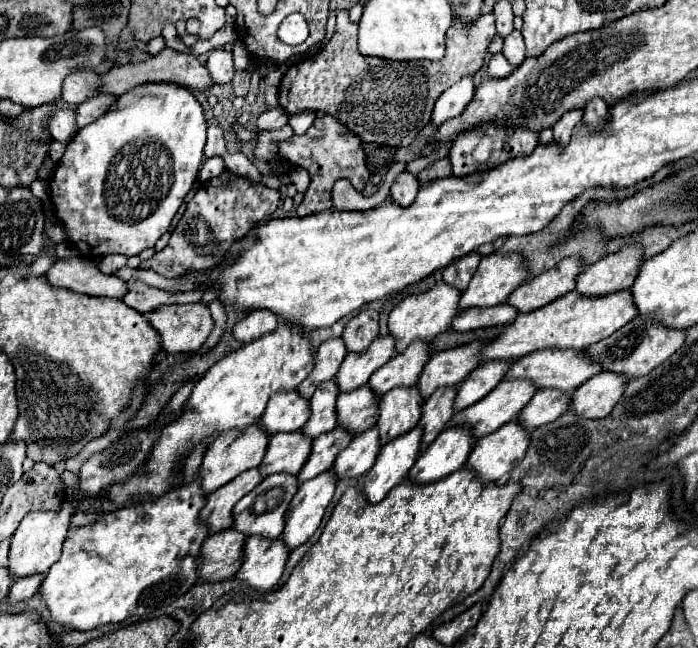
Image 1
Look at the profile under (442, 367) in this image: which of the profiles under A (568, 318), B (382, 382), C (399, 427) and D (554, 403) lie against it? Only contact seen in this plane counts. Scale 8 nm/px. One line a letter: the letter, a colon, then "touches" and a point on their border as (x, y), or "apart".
A: touches (479, 352)
B: touches (422, 370)
C: touches (419, 393)
D: apart

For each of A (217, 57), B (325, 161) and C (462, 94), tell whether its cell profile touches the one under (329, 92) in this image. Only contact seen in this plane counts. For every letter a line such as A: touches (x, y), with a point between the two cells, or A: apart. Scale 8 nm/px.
A: apart
B: touches (344, 125)
C: touches (445, 90)

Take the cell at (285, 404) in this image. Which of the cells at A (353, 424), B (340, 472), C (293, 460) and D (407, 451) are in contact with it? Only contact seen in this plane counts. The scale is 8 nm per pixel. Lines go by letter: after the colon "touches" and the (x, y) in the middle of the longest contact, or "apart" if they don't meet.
A: apart
B: apart
C: touches (284, 432)
D: apart

